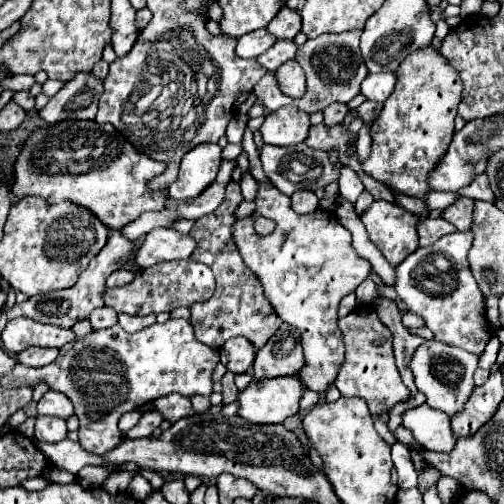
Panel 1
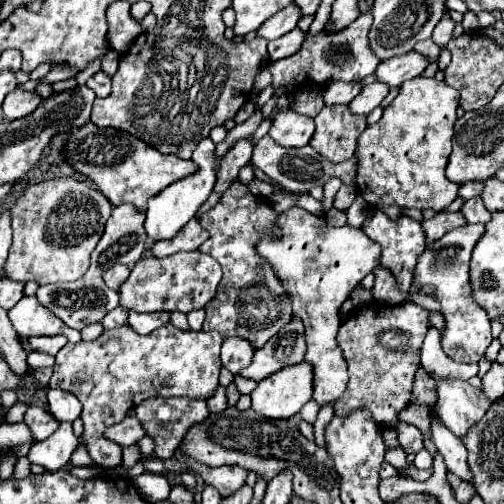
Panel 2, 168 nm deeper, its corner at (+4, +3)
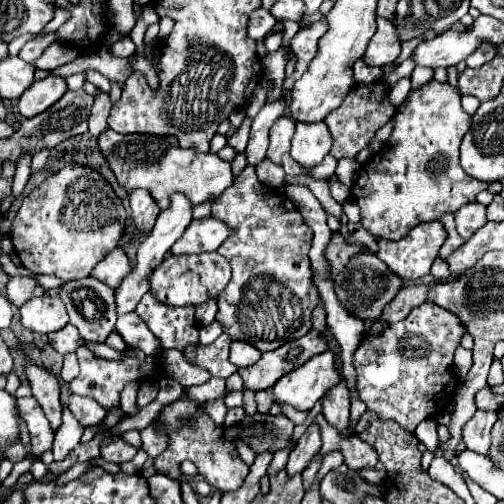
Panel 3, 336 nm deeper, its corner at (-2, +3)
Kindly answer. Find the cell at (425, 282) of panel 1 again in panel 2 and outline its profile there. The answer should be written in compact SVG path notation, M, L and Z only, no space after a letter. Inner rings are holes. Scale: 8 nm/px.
M463 225L435 241L435 249L427 247L413 269L413 285L417 289L433 287L433 299L441 303L445 329L441 331L441 345L447 357L457 363L477 363L491 343L491 325L487 313L475 303L469 283L469 259L477 239L483 235L483 225Z

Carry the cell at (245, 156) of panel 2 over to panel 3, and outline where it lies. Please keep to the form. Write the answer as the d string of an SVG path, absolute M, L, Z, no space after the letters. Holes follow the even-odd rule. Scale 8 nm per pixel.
M279 97L273 103L265 103L265 107L253 119L251 137L249 137L249 145L247 145L249 165L261 163L261 159L265 157L267 147L269 147L269 129L285 113L285 109L287 109L287 99Z

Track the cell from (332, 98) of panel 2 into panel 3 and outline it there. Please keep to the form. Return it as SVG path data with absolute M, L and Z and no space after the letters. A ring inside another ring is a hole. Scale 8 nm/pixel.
M363 59L355 61L353 71L355 71L355 83L373 83L383 77L383 71L379 67L369 67L365 65Z

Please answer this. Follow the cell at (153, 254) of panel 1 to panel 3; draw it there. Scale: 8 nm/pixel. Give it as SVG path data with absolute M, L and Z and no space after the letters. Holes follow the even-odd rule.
M215 217L195 219L189 223L181 239L171 247L171 253L173 255L211 253L211 251L217 251L231 233L233 233L231 227Z

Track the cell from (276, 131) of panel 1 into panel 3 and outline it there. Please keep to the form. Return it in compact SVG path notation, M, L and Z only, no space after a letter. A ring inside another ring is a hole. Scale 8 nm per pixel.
M323 121L297 123L297 131L291 143L291 157L305 169L313 169L331 151L333 137Z

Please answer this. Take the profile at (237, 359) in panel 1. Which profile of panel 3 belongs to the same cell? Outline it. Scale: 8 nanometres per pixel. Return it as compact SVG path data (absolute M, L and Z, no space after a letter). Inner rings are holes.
M233 341L231 343L231 355L229 361L235 367L249 367L253 363L257 363L261 357L261 353L251 345L251 343L243 343L243 341Z

